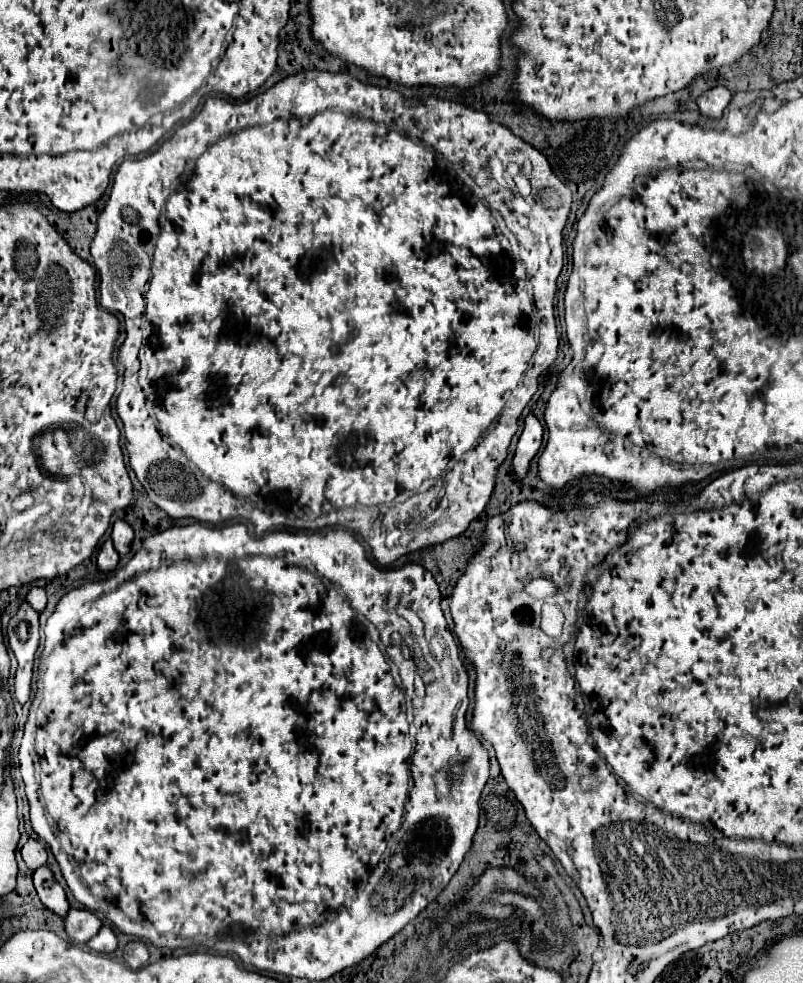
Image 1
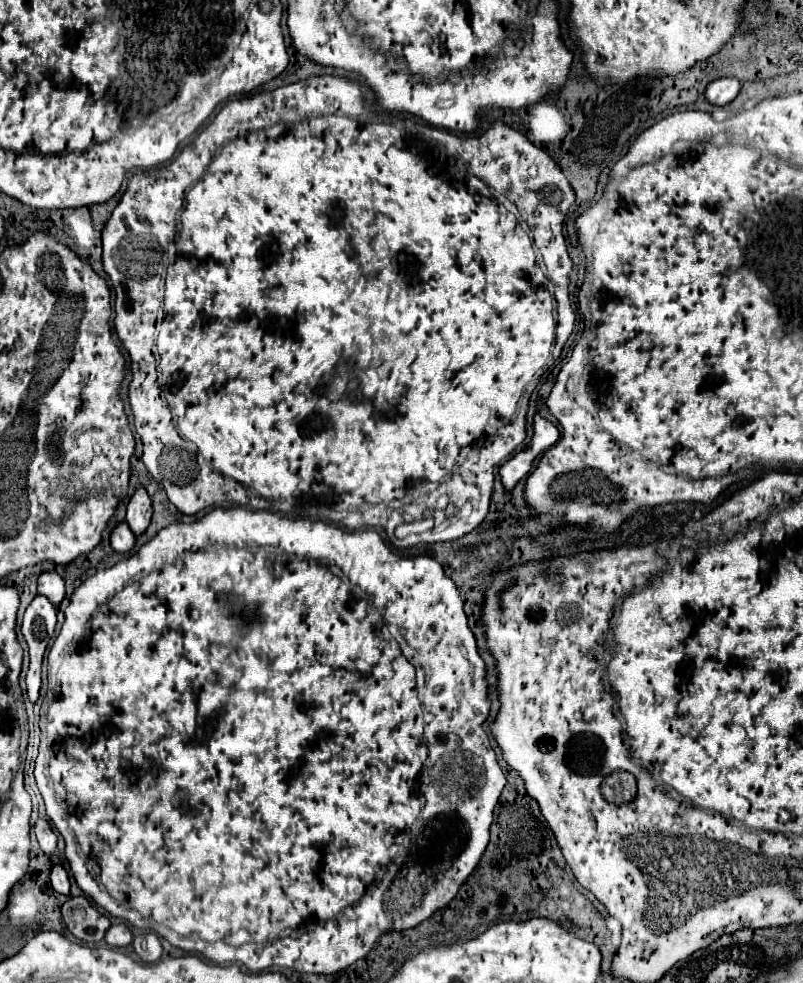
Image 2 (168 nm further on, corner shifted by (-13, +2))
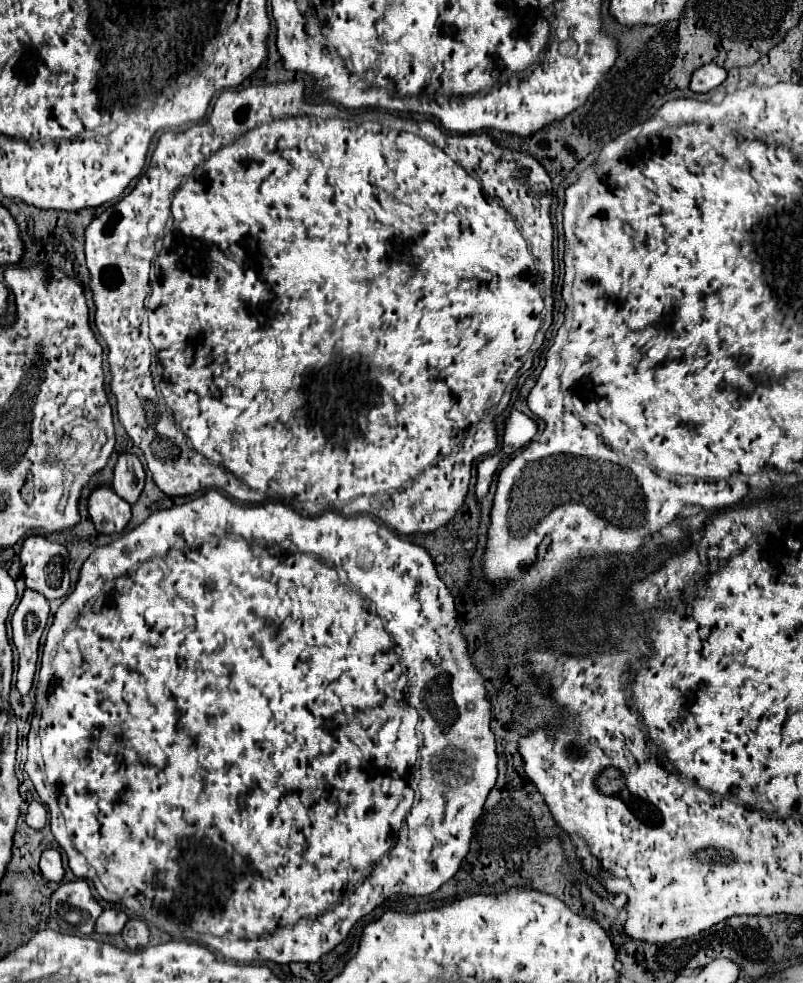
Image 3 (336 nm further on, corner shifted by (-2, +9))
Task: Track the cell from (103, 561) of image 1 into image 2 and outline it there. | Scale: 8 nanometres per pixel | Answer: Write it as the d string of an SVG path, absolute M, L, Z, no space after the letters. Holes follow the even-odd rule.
M122 521L122 523L118 523L118 525L112 529L110 541L112 541L114 551L118 551L118 553L128 553L128 551L134 547L136 535L134 535L132 529L128 527L128 523Z

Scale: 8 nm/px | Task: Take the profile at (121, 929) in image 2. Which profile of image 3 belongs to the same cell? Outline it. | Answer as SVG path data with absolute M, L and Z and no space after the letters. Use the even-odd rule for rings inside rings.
M111 908L111 910L105 910L99 916L99 920L95 924L95 932L99 932L99 934L119 934L123 930L125 922L127 922L127 914L123 910Z

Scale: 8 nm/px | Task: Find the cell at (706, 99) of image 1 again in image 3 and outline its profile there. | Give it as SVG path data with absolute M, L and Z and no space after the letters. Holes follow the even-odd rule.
M705 64L701 66L693 78L691 78L691 90L693 92L699 92L699 94L707 94L709 90L717 88L719 84L723 84L727 78L727 70L723 70L721 66L717 64Z

